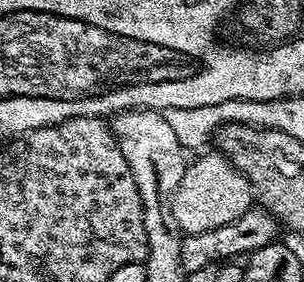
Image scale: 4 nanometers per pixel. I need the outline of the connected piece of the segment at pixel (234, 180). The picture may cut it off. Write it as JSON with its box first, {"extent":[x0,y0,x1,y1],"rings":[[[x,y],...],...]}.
{"extent":[169,151,253,234],"rings":[[[218,151],[200,152],[195,162],[186,166],[184,177],[174,186],[175,198],[169,201],[169,217],[184,234],[213,231],[213,227],[225,227],[233,219],[241,219],[245,211],[253,207],[253,190],[237,167]]]}

